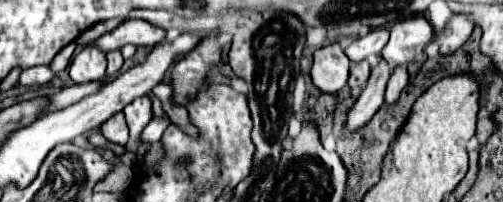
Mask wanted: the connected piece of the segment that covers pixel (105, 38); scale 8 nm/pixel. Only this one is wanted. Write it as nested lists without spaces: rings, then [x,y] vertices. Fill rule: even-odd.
[[[126,19],[124,23],[120,23],[114,31],[102,35],[96,45],[100,45],[102,51],[112,51],[112,49],[120,49],[128,43],[132,45],[142,45],[142,47],[154,47],[160,41],[166,39],[166,31],[144,21],[144,19]]]

